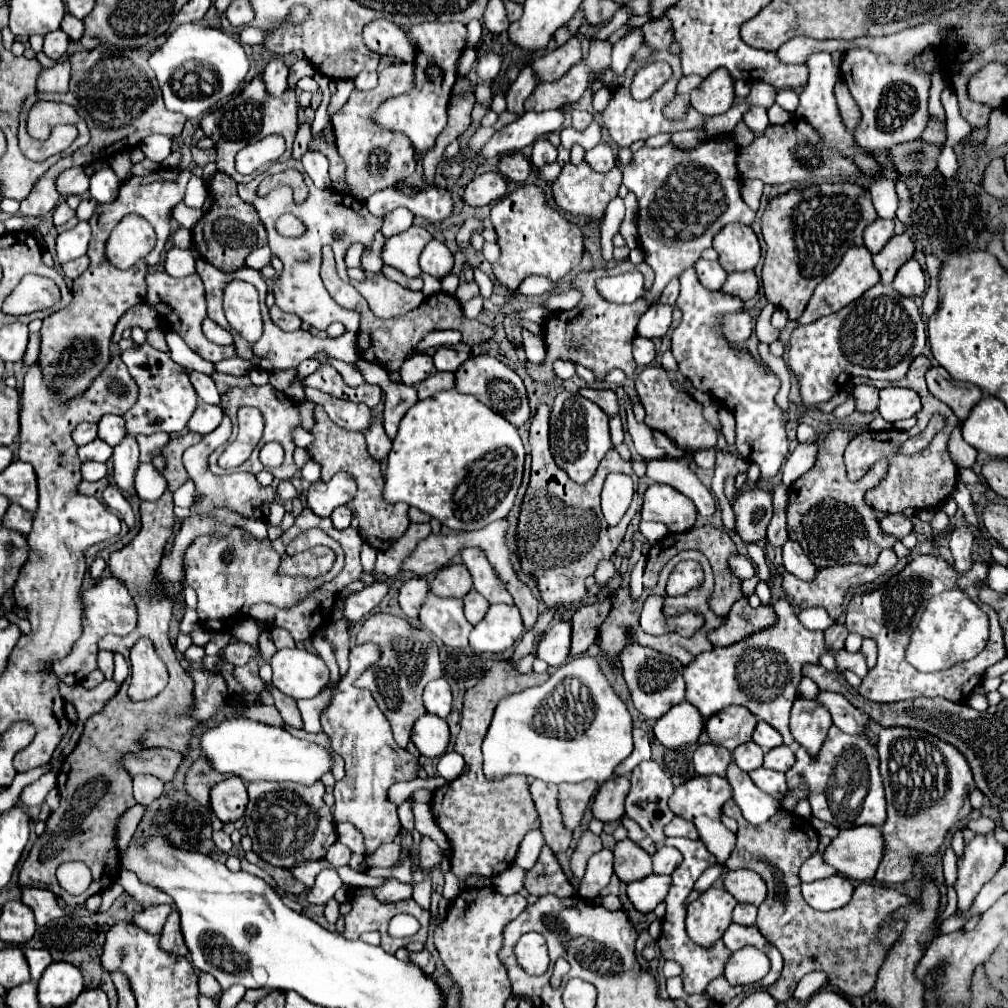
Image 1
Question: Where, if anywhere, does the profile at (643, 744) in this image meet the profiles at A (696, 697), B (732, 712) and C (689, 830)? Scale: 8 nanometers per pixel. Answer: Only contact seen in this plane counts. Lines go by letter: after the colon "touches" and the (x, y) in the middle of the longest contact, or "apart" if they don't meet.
A: apart
B: apart
C: apart

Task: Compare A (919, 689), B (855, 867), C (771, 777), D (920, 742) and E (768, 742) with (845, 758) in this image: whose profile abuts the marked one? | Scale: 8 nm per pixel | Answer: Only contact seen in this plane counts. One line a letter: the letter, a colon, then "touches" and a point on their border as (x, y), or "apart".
A: apart
B: touches (861, 825)
C: touches (786, 780)
D: touches (885, 805)
E: apart

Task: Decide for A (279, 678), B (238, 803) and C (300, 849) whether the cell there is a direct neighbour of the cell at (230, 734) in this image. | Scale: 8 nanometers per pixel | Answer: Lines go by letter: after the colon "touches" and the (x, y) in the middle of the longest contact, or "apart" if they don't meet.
A: apart
B: touches (238, 777)
C: touches (284, 781)

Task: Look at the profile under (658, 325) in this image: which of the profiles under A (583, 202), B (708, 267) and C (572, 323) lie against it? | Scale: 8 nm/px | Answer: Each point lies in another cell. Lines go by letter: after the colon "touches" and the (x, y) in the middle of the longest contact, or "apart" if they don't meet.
A: apart
B: apart
C: touches (639, 319)

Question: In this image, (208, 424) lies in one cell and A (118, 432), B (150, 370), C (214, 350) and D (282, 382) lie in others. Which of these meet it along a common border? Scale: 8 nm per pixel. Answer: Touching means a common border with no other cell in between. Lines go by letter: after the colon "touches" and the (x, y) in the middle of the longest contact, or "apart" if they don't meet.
A: apart
B: touches (191, 416)
C: apart
D: apart

